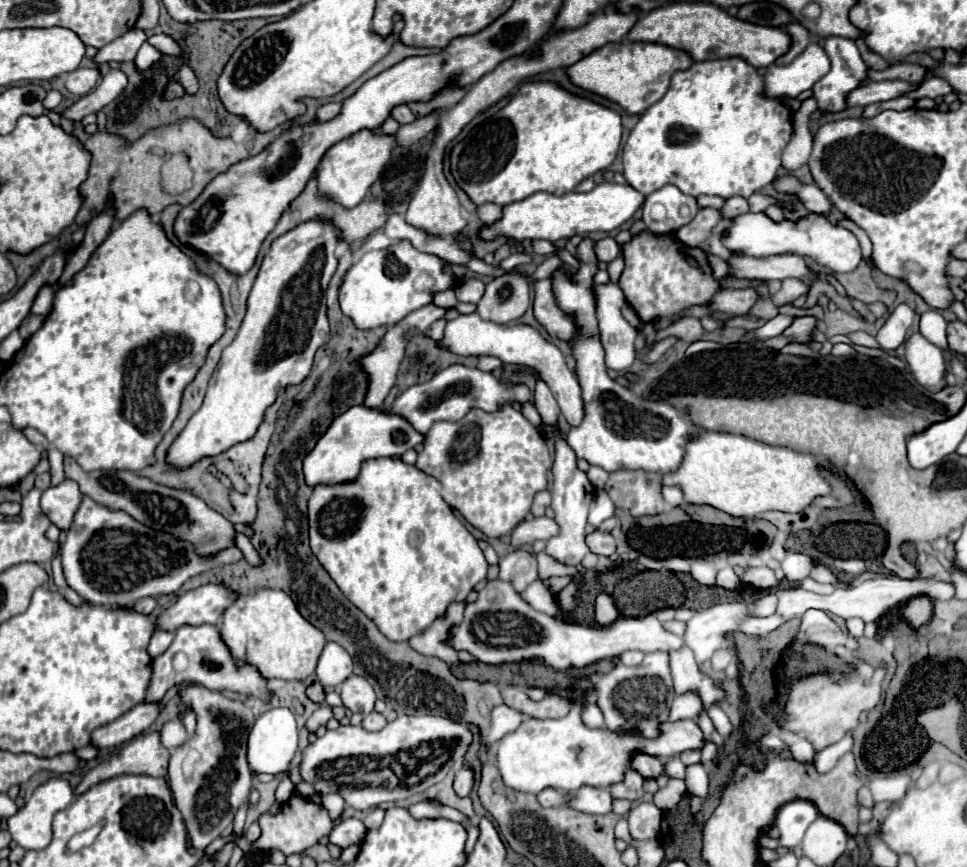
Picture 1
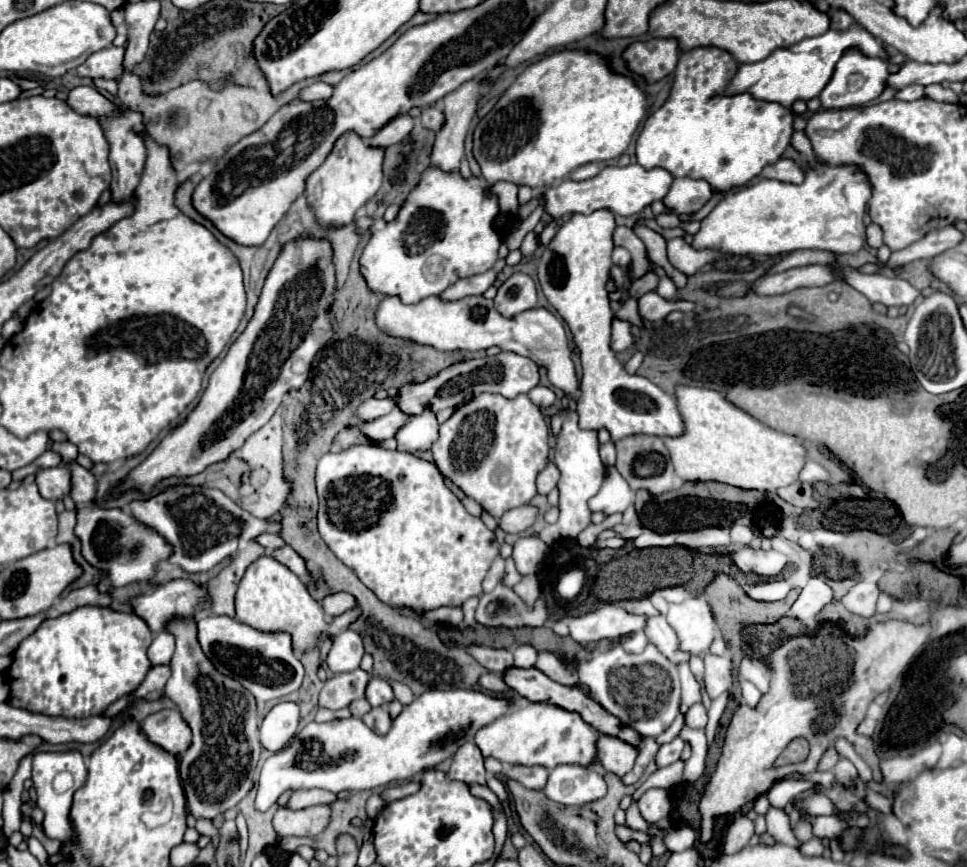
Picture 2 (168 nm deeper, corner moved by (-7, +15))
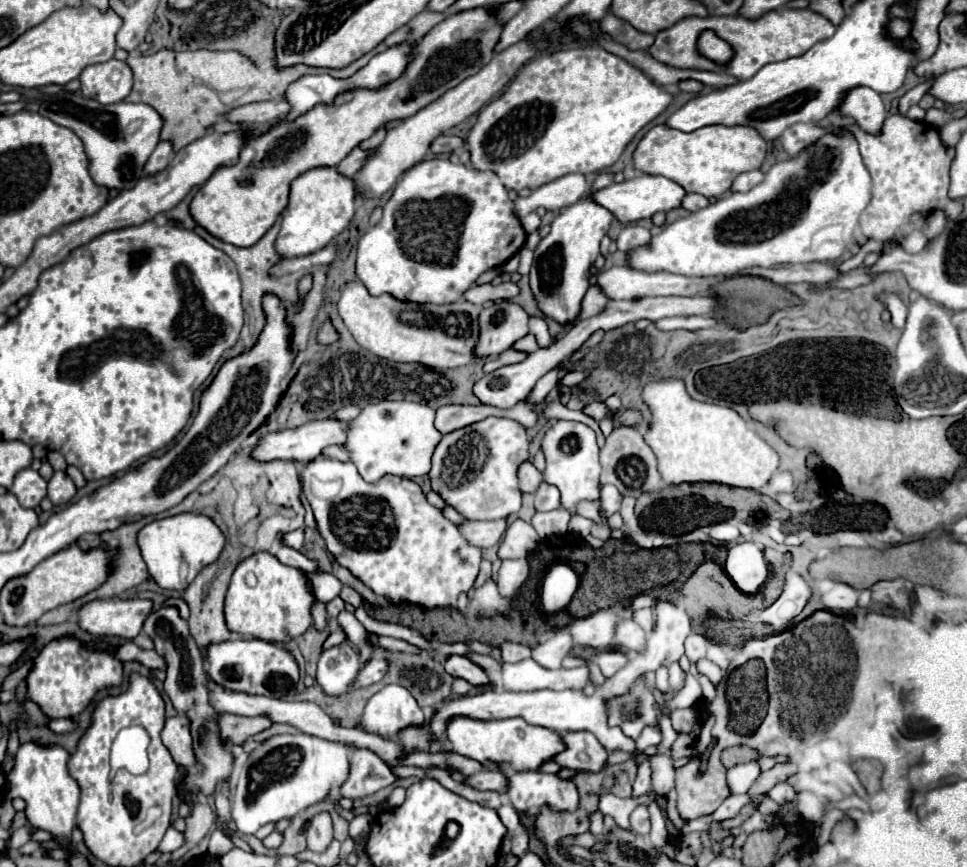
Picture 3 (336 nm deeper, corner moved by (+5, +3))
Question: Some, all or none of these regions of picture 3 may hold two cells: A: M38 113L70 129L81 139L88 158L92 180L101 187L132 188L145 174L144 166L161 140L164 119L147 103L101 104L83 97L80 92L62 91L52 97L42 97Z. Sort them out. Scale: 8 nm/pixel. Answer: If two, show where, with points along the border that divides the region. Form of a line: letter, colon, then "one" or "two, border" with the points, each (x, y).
A: one

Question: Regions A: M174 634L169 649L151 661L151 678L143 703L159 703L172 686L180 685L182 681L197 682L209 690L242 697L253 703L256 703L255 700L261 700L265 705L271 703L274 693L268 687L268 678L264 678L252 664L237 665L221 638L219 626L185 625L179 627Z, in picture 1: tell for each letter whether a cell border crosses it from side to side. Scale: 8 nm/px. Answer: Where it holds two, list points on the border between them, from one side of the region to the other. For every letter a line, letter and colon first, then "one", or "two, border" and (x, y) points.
A: one

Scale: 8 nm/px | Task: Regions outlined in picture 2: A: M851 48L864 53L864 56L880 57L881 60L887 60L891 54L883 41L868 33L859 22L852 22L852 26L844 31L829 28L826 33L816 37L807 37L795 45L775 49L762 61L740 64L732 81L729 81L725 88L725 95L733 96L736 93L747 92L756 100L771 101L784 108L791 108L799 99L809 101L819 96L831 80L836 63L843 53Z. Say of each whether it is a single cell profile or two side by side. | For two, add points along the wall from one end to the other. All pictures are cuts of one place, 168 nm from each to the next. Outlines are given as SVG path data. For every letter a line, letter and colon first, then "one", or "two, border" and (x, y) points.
A: one

